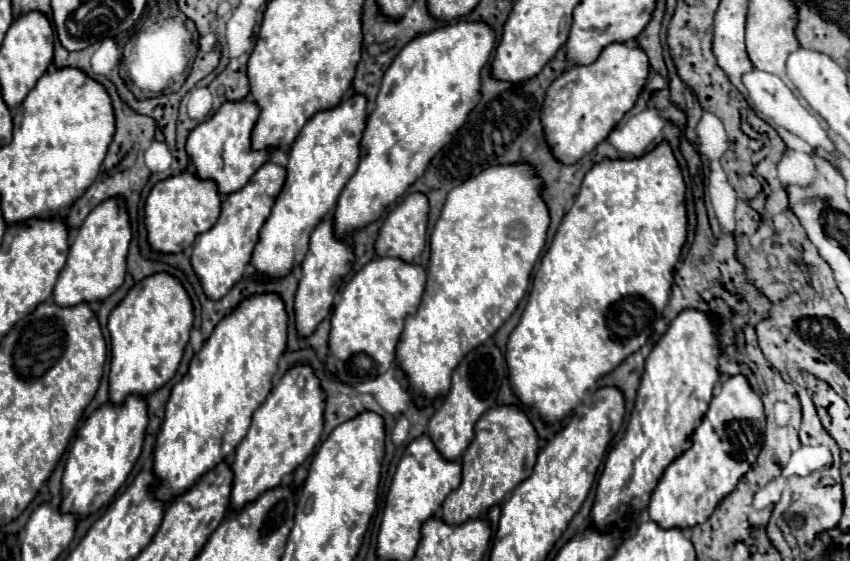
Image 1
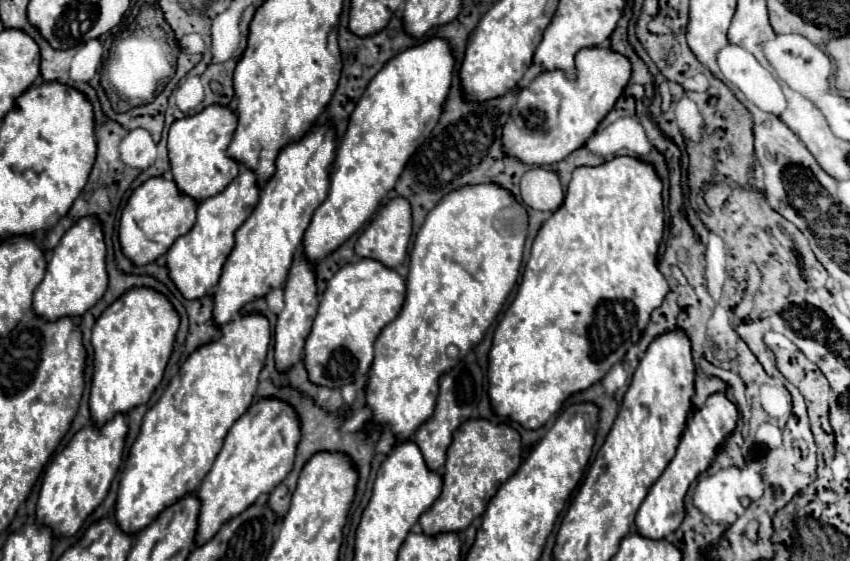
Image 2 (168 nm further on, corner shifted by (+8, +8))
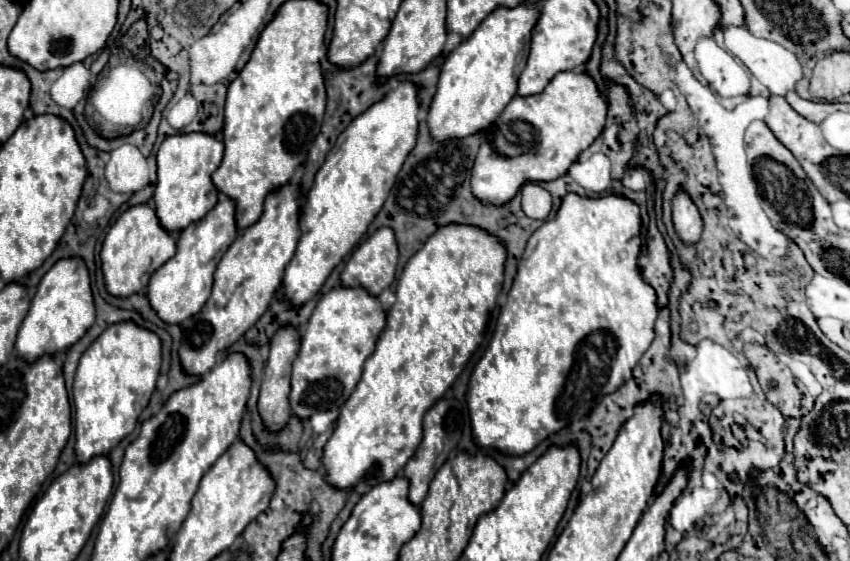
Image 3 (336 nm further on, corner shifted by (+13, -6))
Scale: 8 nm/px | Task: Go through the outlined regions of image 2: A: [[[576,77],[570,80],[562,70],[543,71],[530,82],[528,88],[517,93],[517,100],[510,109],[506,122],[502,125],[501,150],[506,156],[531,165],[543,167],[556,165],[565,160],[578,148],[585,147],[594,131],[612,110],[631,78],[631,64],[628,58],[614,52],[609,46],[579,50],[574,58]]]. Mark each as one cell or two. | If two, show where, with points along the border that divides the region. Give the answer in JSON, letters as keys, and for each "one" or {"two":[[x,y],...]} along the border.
{"A":"one"}

